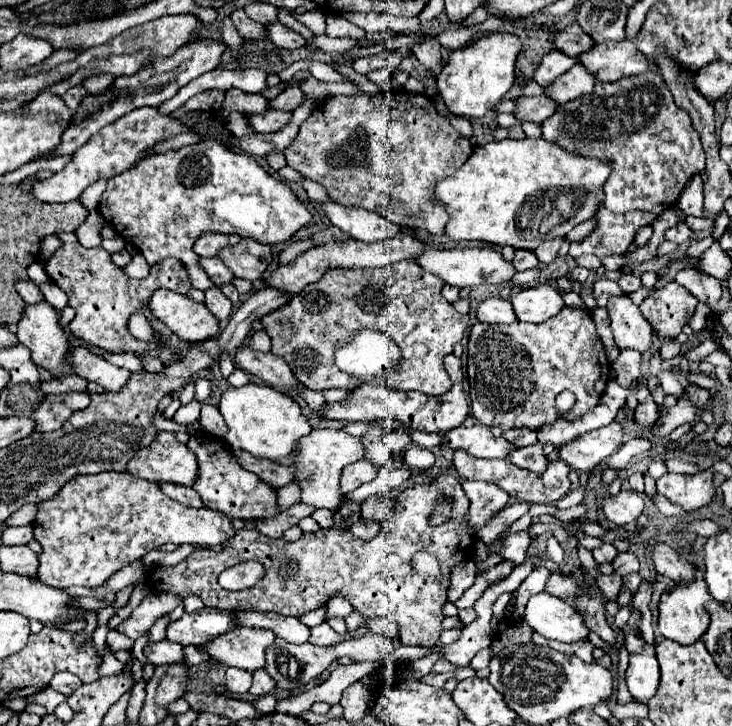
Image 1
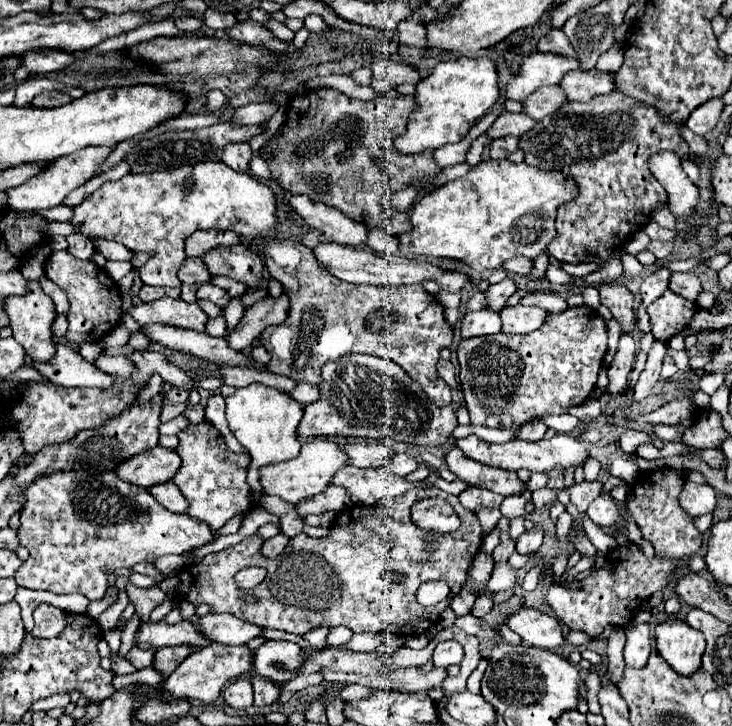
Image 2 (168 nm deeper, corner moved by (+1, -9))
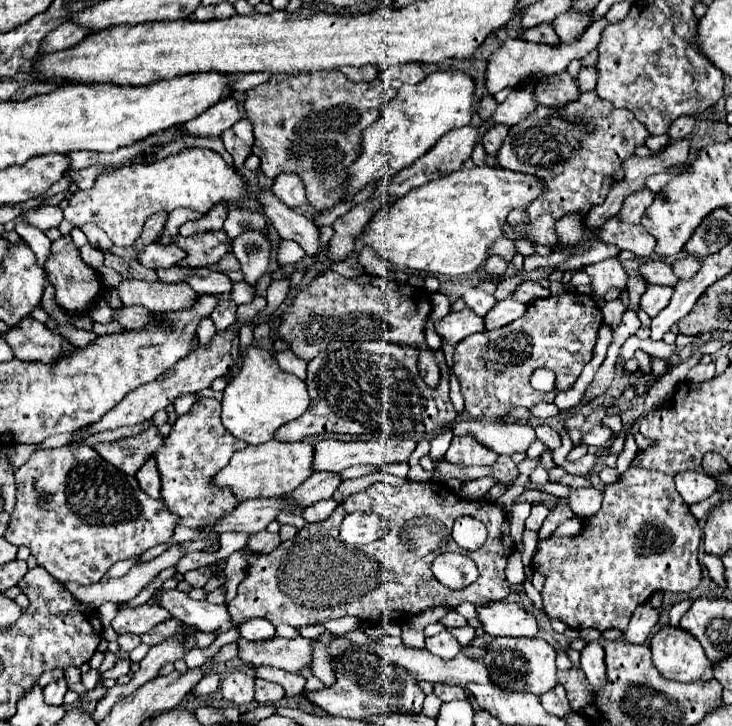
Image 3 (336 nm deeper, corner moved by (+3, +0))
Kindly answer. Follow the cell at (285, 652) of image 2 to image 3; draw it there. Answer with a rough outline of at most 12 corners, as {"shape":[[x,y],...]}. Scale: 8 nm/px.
{"shape":[[250,619],[238,625],[240,637],[270,639],[274,625],[266,619]]}

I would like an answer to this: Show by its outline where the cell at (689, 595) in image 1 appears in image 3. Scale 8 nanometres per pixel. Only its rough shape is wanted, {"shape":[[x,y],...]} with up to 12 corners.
{"shape":[[680,627],[650,641],[652,663],[680,683],[712,679],[712,661]]}

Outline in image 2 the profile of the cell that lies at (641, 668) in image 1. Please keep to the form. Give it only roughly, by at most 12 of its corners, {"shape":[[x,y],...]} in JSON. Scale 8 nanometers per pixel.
{"shape":[[648,624],[626,632],[628,668],[644,668],[650,656]]}

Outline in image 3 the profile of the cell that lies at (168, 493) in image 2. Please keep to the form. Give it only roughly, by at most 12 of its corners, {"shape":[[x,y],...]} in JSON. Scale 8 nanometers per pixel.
{"shape":[[154,459],[136,473],[140,489],[158,499],[160,475]]}

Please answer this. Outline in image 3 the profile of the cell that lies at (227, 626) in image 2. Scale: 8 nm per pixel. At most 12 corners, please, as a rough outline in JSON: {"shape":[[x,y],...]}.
{"shape":[[156,589],[156,605],[204,633],[232,627],[226,605]]}

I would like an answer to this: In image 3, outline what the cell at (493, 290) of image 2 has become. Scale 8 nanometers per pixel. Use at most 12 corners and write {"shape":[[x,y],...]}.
{"shape":[[470,287],[464,297],[466,307],[484,317],[496,303],[494,295]]}

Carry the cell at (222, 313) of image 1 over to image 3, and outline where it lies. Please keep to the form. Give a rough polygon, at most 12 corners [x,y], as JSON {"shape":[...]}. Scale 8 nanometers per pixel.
{"shape":[[212,319],[198,325],[198,345],[208,347],[216,335]]}

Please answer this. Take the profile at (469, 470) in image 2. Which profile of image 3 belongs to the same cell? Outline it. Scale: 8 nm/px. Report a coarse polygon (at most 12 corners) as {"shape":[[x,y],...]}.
{"shape":[[470,435],[452,439],[444,459],[492,465],[498,459]]}

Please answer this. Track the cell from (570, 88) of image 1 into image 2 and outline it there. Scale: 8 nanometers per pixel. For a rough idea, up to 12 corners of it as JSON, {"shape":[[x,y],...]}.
{"shape":[[558,84],[542,86],[528,100],[524,112],[534,120],[562,108]]}

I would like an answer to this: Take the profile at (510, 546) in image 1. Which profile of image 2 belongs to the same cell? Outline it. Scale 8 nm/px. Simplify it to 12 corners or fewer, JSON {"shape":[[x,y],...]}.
{"shape":[[542,528],[524,532],[516,540],[516,552],[534,554],[542,544]]}

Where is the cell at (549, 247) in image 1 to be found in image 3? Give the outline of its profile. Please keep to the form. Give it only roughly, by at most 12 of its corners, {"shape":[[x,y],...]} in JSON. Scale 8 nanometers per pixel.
{"shape":[[488,257],[484,271],[490,277],[502,277],[508,263],[498,257]]}

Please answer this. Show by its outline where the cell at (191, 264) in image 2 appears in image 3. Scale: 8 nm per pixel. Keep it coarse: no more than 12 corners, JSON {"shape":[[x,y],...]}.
{"shape":[[152,243],[136,259],[144,267],[172,267],[184,251]]}

